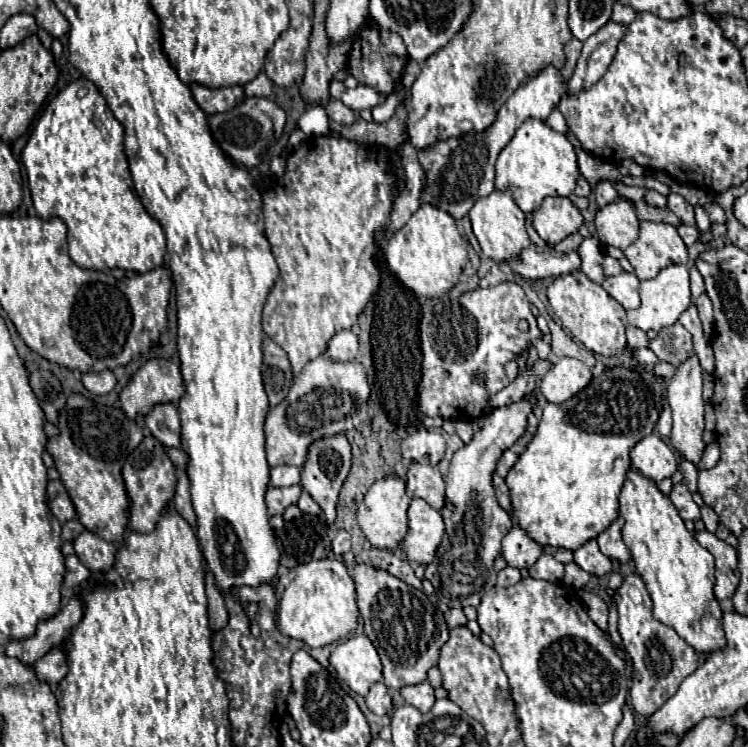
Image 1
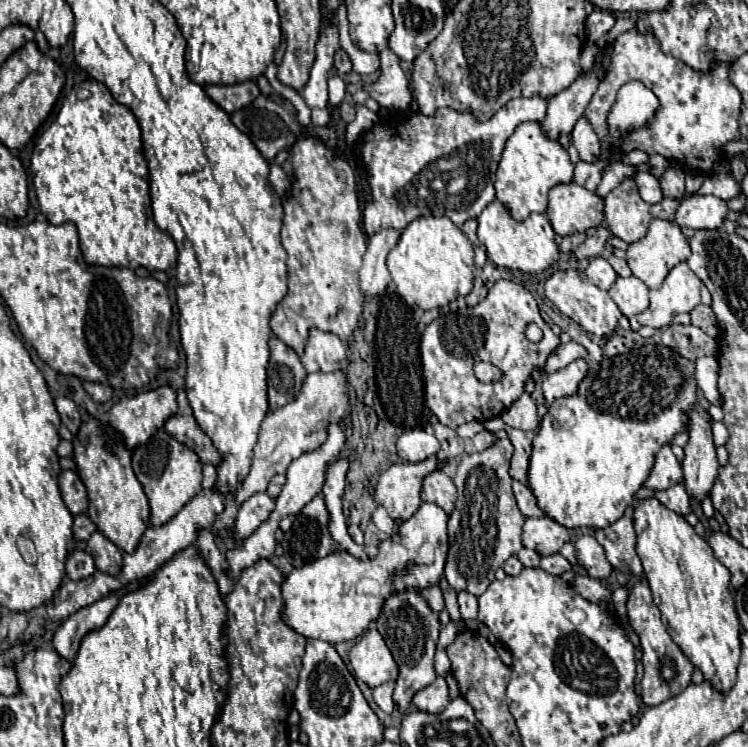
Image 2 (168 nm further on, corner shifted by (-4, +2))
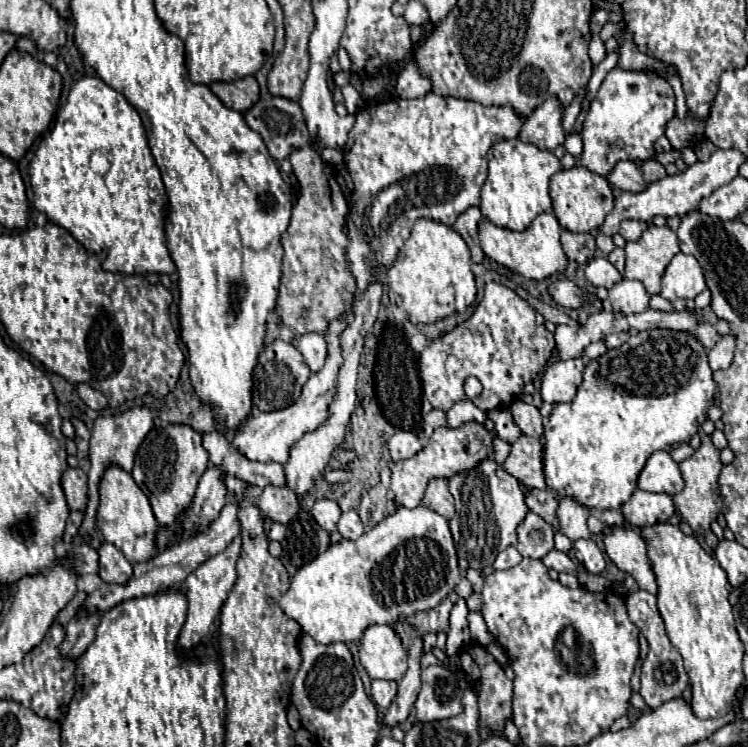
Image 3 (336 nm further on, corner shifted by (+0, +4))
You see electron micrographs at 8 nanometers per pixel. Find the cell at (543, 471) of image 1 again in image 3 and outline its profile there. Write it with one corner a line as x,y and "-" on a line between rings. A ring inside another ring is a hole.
655,329
651,331
641,331
633,337
629,337
629,341
625,341
621,347
617,349
609,349
607,353
603,353
599,359
589,361
585,371
583,371
583,379
591,379
591,381
583,381
577,389
577,395
571,403
557,403
551,417
545,423
545,479
549,489
553,489
559,495
571,495
575,497
579,503
583,503
585,507
591,509
619,509
635,491
637,485
637,477
639,471
643,469
643,463
647,461
647,457
653,451
673,451
677,445
681,443
689,443
691,437
699,431
699,427
705,423
707,419
707,411
713,405
715,393
717,393
717,383
713,381
713,371
709,367
707,361
707,349
699,343
699,339
687,331
673,331
673,329

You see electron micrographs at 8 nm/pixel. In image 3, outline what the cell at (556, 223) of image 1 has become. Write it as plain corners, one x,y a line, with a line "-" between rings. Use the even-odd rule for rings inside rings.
575,165
571,169
561,169
551,179
551,199
553,199
553,211
559,219
561,227
573,231
573,233
585,233
599,229
605,221
605,215
613,211
615,197
613,189
607,183
605,177
589,171
583,165

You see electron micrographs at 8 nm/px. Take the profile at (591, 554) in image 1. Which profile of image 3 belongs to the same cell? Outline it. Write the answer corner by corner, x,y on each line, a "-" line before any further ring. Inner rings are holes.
577,539
575,541
575,559
589,571
589,573
601,573
605,569
605,557
601,549
591,539

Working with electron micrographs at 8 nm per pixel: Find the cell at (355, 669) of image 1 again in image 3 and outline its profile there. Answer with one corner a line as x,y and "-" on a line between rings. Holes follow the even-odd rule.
371,625
359,643
359,659
371,679
399,681
407,671
407,649
391,625

